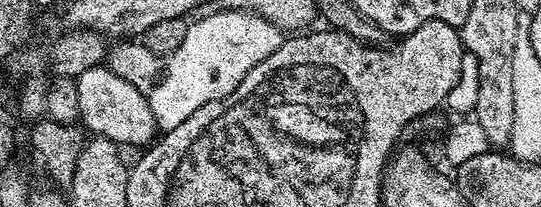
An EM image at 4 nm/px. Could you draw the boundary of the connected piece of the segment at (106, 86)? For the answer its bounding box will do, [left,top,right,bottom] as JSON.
[75,64,158,147]

